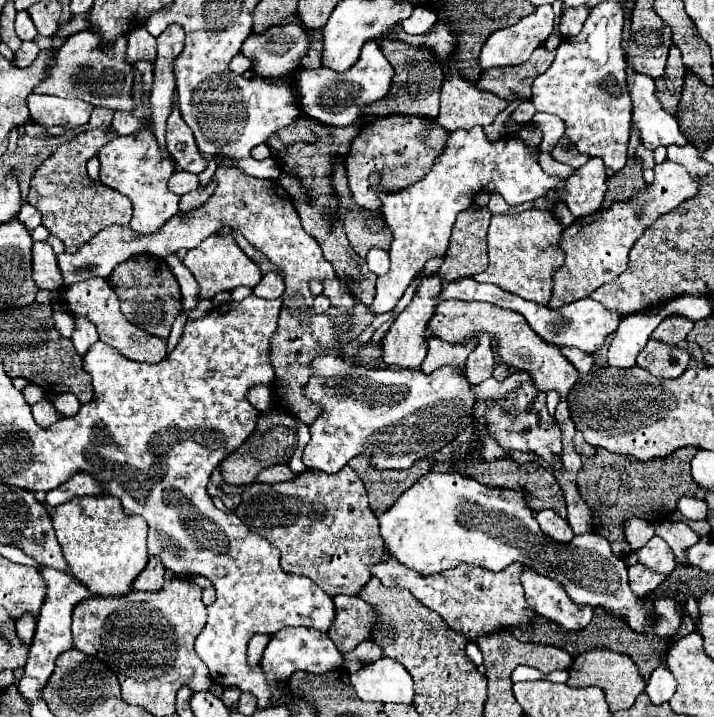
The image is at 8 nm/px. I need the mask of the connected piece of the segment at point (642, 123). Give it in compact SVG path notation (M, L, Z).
M634 73L628 81L628 93L632 99L632 123L638 129L640 141L646 149L654 151L664 145L683 146L688 143L682 135L678 121L662 109L662 103L654 95L654 79Z

